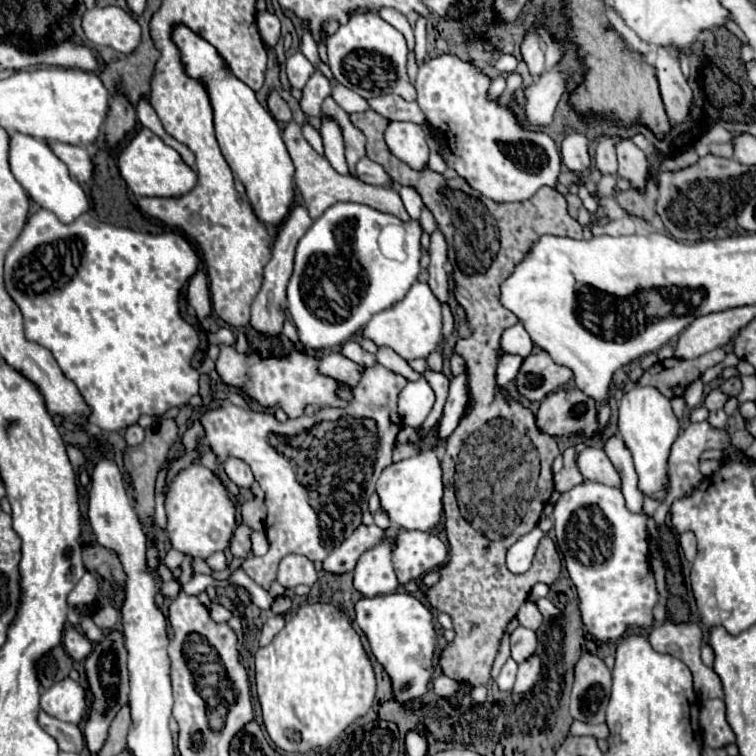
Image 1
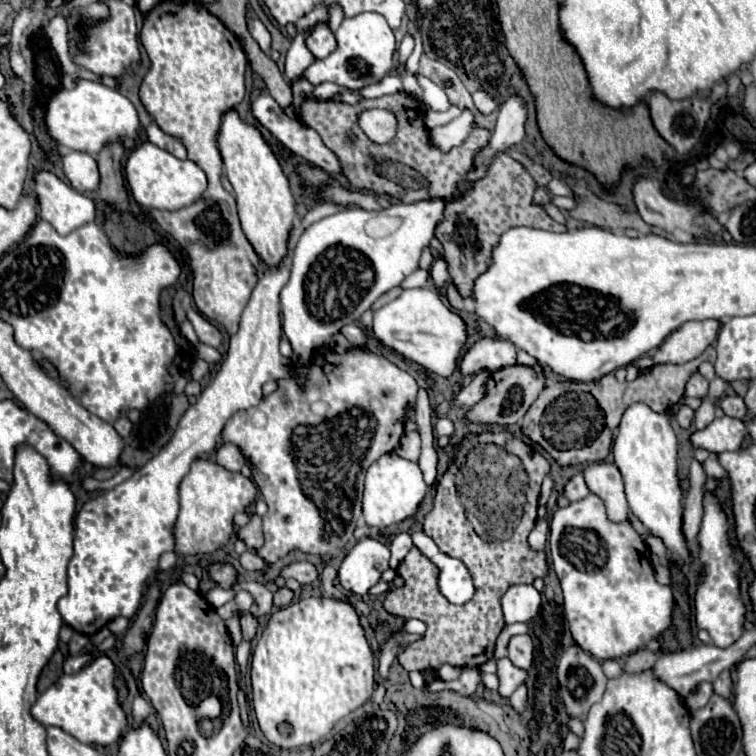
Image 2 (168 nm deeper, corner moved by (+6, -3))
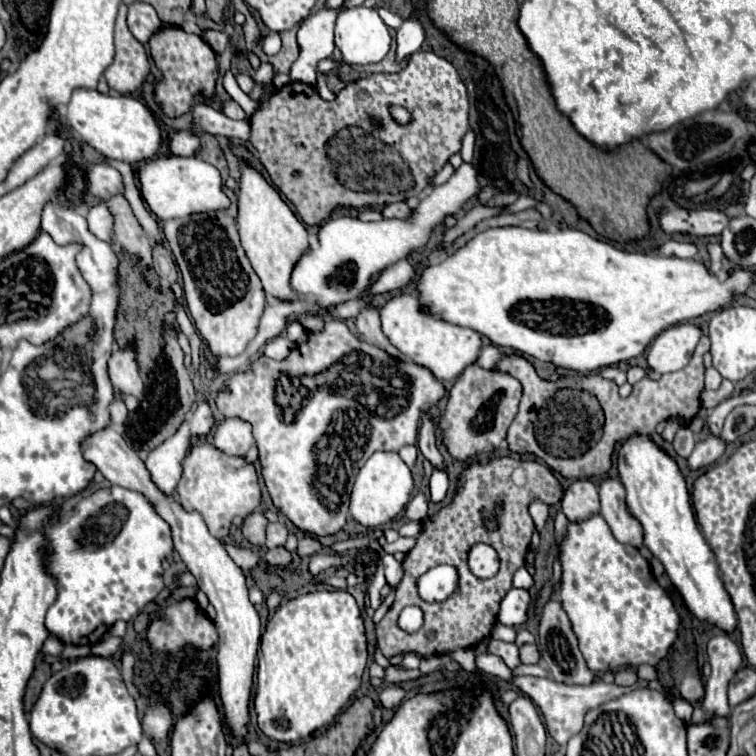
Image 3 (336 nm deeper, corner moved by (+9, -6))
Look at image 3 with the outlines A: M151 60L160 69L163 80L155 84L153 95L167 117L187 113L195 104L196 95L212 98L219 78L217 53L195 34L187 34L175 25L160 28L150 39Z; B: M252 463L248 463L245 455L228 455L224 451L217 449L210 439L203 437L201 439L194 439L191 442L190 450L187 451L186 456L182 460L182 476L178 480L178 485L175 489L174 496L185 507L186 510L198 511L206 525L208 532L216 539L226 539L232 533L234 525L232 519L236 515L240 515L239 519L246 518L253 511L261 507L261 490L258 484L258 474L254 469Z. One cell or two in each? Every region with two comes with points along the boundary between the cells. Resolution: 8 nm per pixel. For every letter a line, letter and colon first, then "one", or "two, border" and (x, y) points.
A: one
B: one

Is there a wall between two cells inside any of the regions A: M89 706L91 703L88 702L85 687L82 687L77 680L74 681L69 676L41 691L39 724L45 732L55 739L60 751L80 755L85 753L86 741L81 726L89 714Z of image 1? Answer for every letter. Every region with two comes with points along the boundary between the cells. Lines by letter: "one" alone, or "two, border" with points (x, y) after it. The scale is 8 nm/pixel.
A: two, border (40, 710), (66, 722), (77, 724), (80, 727)

